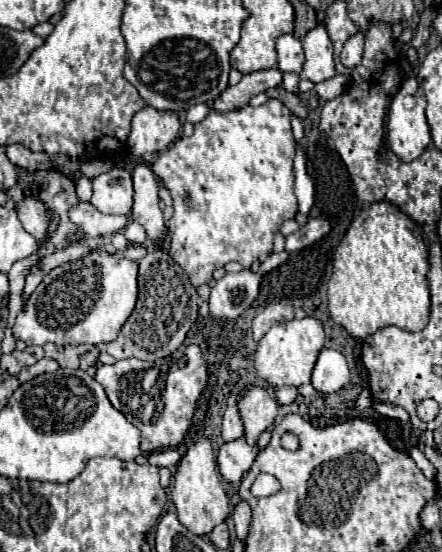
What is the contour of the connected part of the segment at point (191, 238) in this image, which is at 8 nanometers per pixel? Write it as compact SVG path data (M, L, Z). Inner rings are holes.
M270 99L268 103L260 105L260 107L242 107L242 109L234 109L230 113L214 113L210 111L206 115L206 119L202 123L194 125L194 135L192 137L180 137L170 149L166 149L152 165L152 171L164 181L164 185L170 189L172 193L172 201L174 201L174 215L168 221L168 231L172 233L172 245L170 245L170 257L188 273L190 283L194 287L200 287L202 283L208 283L212 279L212 273L220 267L224 267L230 261L236 261L244 267L250 267L254 261L264 261L270 253L272 253L272 241L274 235L280 231L282 223L286 219L294 219L296 215L296 195L294 195L294 171L292 171L292 157L296 151L296 141L290 129L290 111L288 107L278 101L278 99Z

